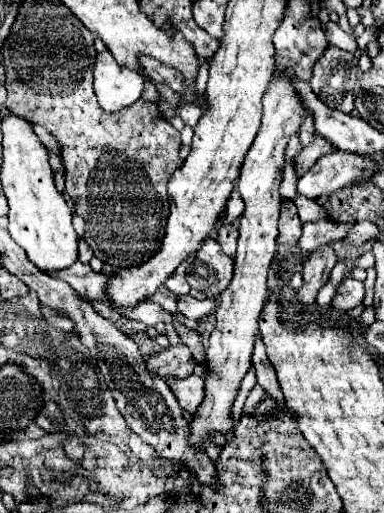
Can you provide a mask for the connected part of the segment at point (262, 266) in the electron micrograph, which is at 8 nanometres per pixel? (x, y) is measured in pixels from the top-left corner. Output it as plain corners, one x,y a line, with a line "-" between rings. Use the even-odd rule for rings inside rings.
281,76
279,80
271,80
265,96
263,96
263,120
261,128
243,160
241,176
237,178
237,190
245,202
245,212
239,218
239,244
235,256
235,272
229,288
219,294
217,306
217,324
209,338
207,348
207,380
205,380
205,400
193,416
191,422
191,440
197,448
203,448
205,442
217,442
223,438
223,432
231,426
229,410
237,396
239,384
247,370
251,368
251,354
255,336
259,332
259,314
267,300
267,272
277,252
277,220
281,208
279,184
283,180
283,164
285,164
285,146
289,138
299,130
305,118
305,108
301,106
299,94
295,92
291,80
-
207,430
215,430
211,438

